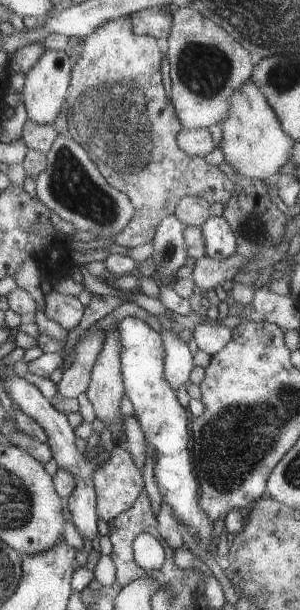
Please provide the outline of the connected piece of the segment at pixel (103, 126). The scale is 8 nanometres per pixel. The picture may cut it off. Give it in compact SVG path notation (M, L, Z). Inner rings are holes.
M128 16L110 19L85 37L81 55L73 65L65 103L68 136L87 151L108 184L125 194L134 207L134 217L126 223L126 227L108 239L109 243L127 249L152 242L158 223L164 217L175 214L180 199L194 196L210 204L226 206L235 191L234 181L217 165L210 165L204 156L186 155L178 147L176 135L182 131L183 125L178 121L174 105L162 83L163 55L160 41L151 36L136 35Z

